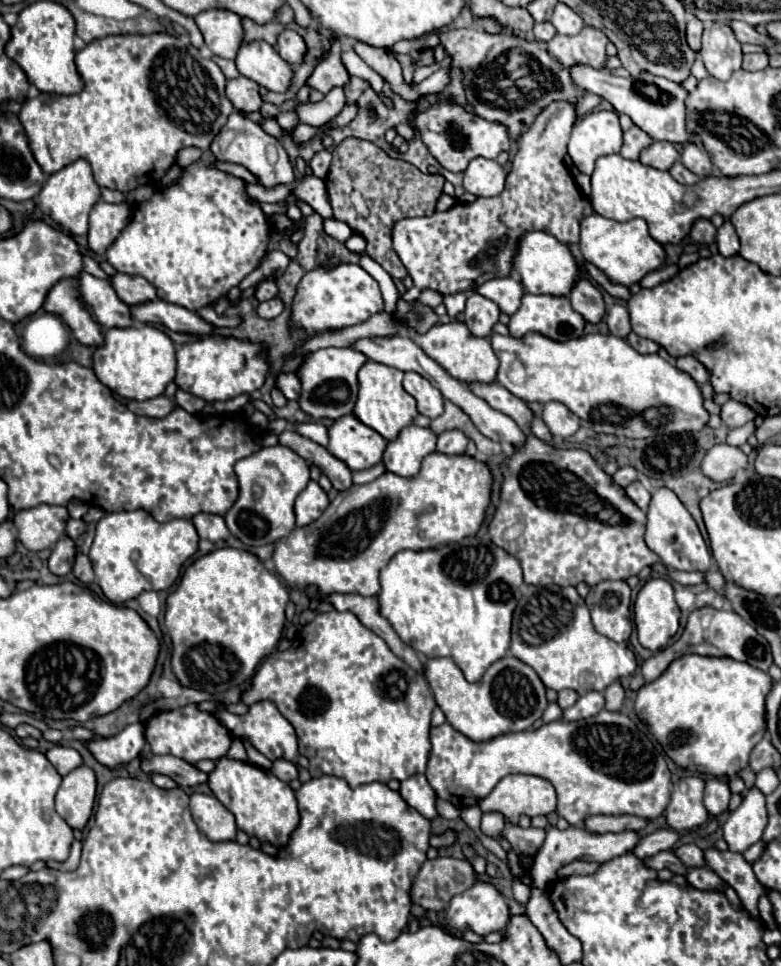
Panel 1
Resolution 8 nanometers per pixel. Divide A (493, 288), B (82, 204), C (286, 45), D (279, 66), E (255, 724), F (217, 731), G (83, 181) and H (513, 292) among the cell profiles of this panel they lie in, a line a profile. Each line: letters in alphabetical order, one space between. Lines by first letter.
A H
B G
C
D
E
F

